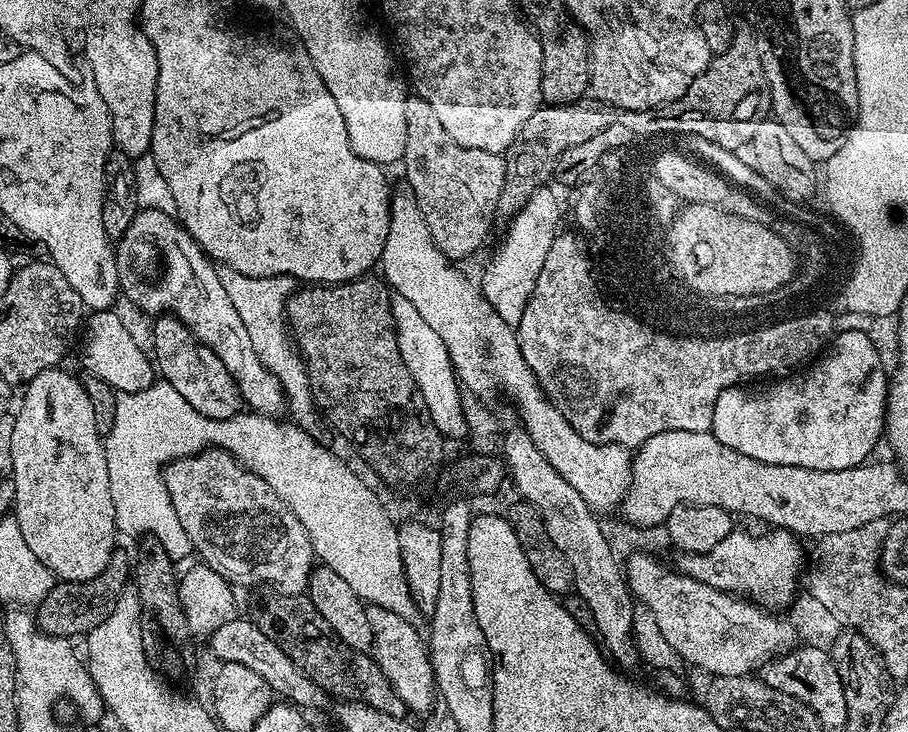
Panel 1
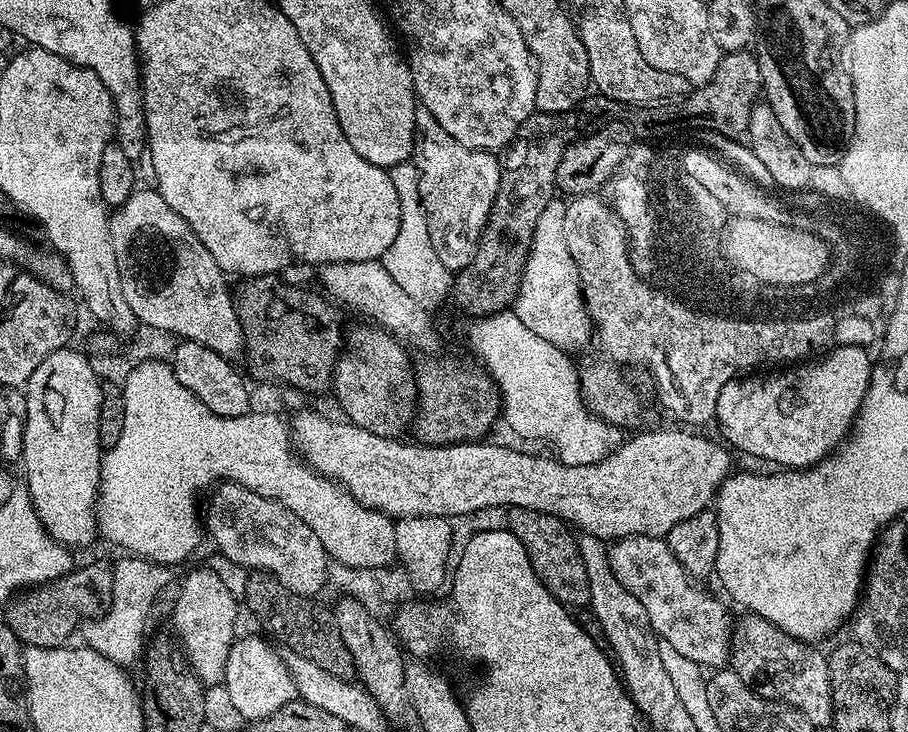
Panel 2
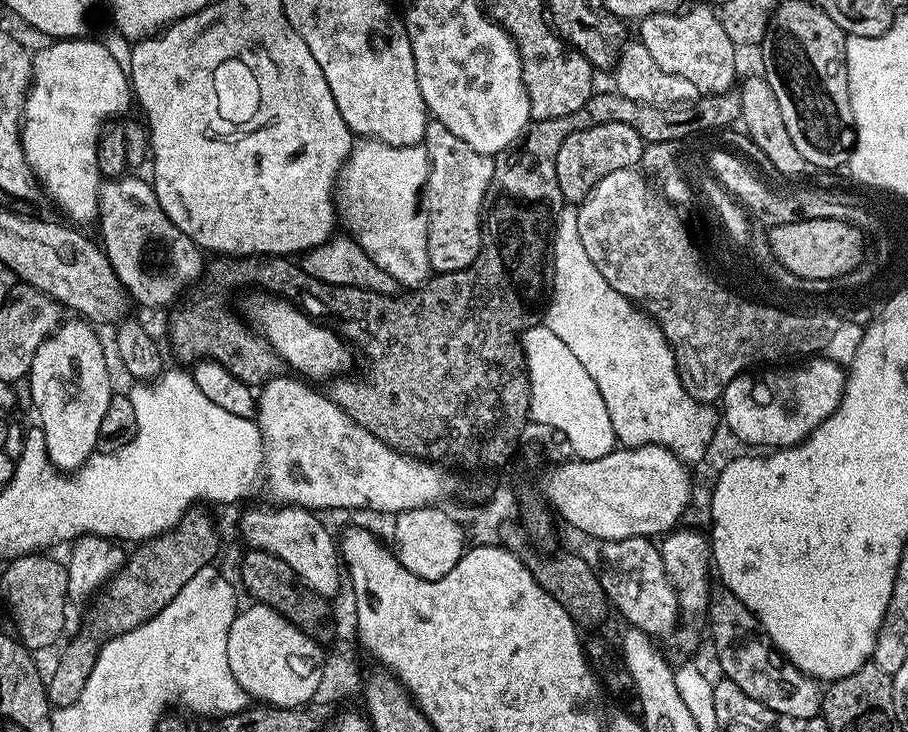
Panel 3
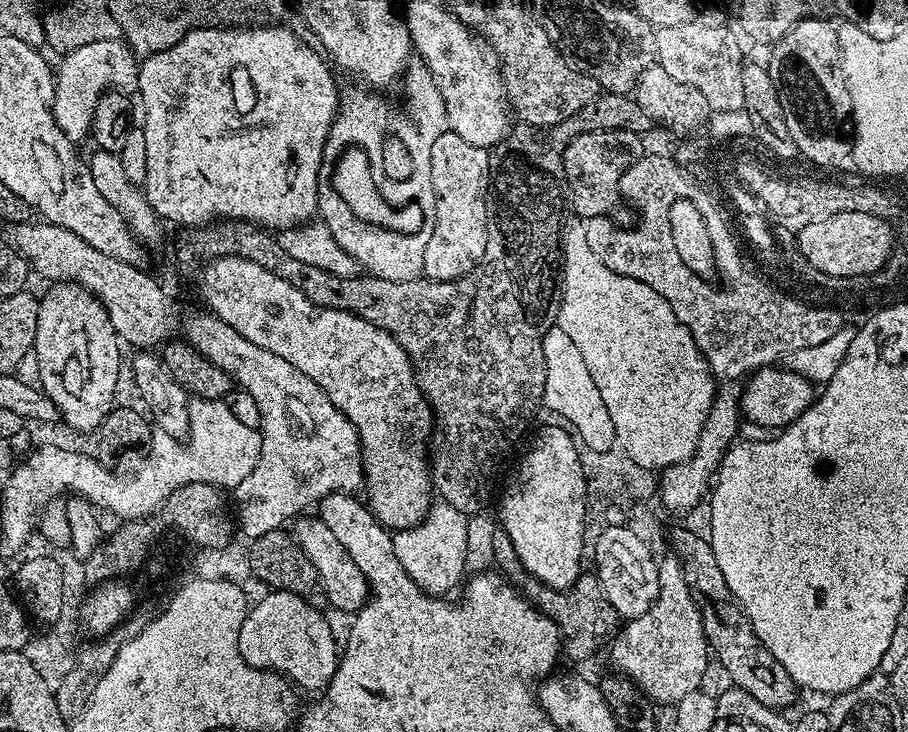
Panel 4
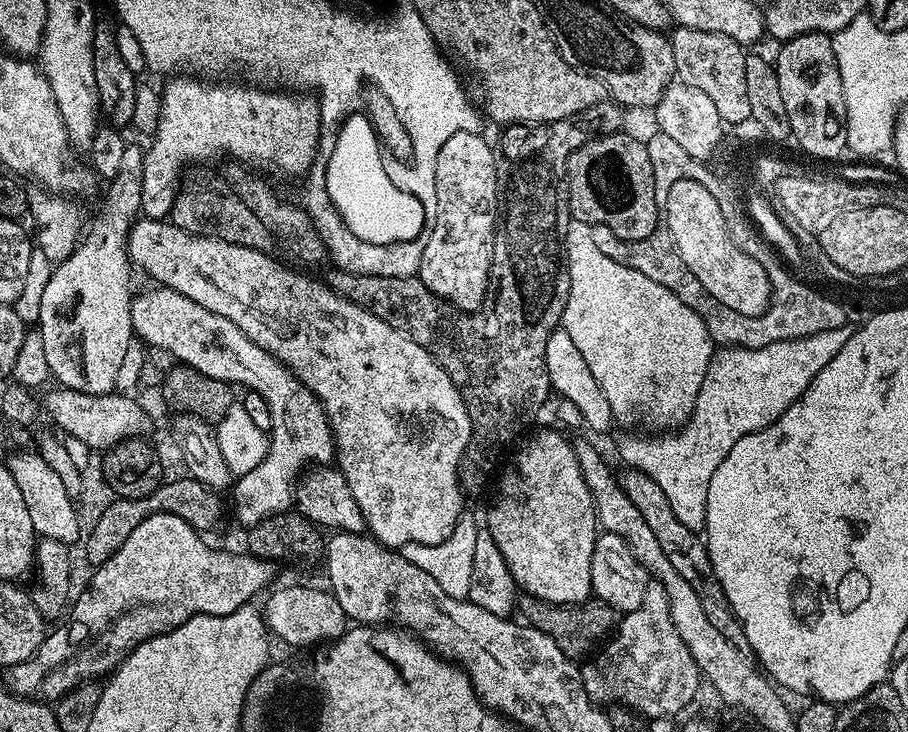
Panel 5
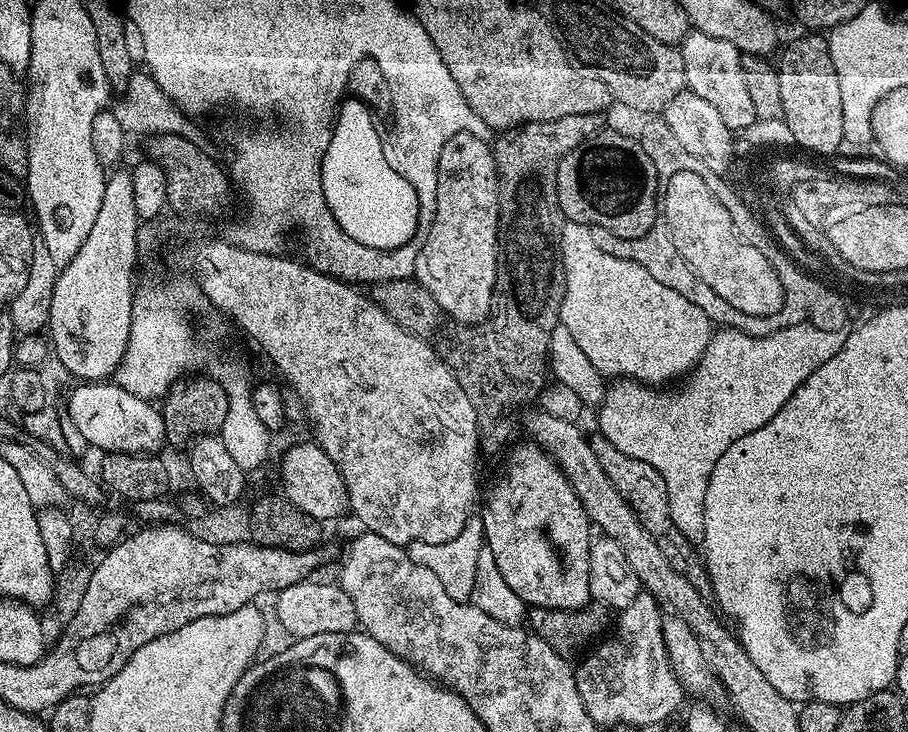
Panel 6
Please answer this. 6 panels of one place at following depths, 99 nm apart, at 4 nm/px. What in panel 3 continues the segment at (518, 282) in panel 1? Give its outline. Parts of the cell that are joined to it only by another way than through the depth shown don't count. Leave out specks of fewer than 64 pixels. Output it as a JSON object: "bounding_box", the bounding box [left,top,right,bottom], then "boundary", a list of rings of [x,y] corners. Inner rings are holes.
{"bounding_box":[542,206,717,466],"boundary":[[[572,206],[561,207],[554,220],[554,235],[550,240],[550,295],[542,320],[562,338],[562,342],[566,342],[566,346],[570,346],[578,362],[586,366],[586,374],[594,378],[594,386],[598,386],[598,394],[602,394],[602,402],[606,402],[606,410],[610,413],[610,426],[614,426],[614,434],[623,447],[657,444],[669,448],[689,466],[695,466],[707,454],[716,436],[717,409],[715,412],[711,403],[694,399],[684,389],[676,368],[675,351],[668,345],[659,324],[631,300],[618,294],[618,290],[602,278],[598,266],[590,262],[590,254],[586,254],[586,246],[582,246],[582,238],[578,238],[578,218],[576,208]]]}

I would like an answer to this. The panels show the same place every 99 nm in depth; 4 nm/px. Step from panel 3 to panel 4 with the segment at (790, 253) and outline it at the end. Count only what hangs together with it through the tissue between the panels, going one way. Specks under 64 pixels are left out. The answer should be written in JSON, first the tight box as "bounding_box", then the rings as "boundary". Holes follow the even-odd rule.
{"bounding_box":[798,215,887,273],"boundary":[[[840,215],[832,217],[831,220],[813,222],[806,225],[798,237],[799,255],[805,256],[809,266],[817,273],[866,272],[876,268],[884,260],[884,253],[887,251],[887,229],[869,215]]]}

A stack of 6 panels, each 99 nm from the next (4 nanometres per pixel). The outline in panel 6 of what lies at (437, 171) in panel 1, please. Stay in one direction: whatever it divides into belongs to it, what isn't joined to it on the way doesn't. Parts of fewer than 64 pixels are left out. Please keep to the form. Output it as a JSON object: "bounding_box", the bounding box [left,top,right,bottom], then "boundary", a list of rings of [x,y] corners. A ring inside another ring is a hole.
{"bounding_box":[414,132,500,324],"boundary":[[[459,132],[454,134],[454,138],[450,138],[450,142],[446,142],[446,146],[442,146],[442,154],[438,154],[438,174],[436,175],[436,209],[434,210],[434,218],[430,230],[424,239],[424,245],[418,250],[416,255],[416,271],[414,279],[426,290],[430,290],[430,294],[434,298],[434,302],[438,302],[438,306],[442,306],[442,310],[451,319],[458,321],[460,324],[482,324],[485,323],[493,315],[492,295],[495,294],[496,288],[498,292],[498,241],[500,238],[500,178],[496,174],[496,159],[492,153],[488,140],[478,138],[474,132]]]}

